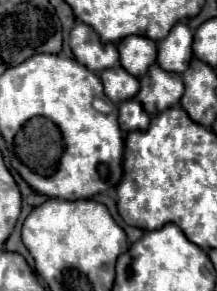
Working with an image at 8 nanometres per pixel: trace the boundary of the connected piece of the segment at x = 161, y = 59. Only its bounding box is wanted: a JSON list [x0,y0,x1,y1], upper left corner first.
[158,22,192,72]

